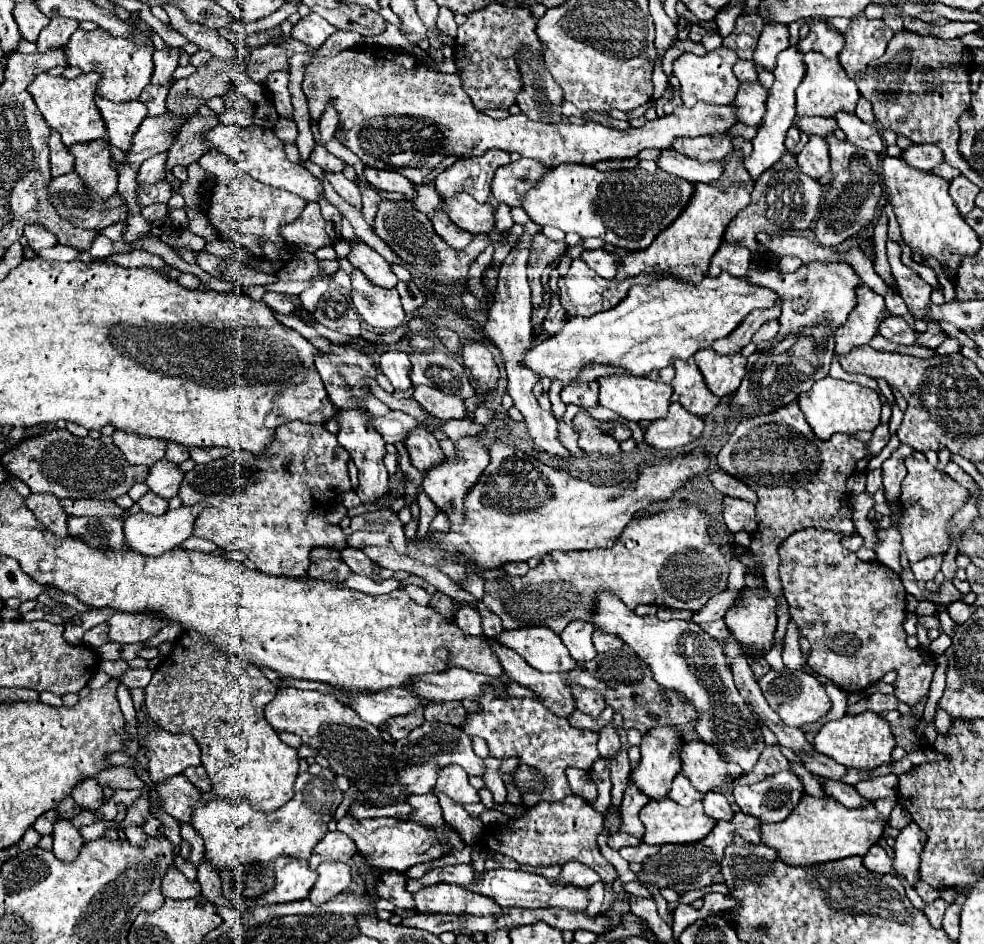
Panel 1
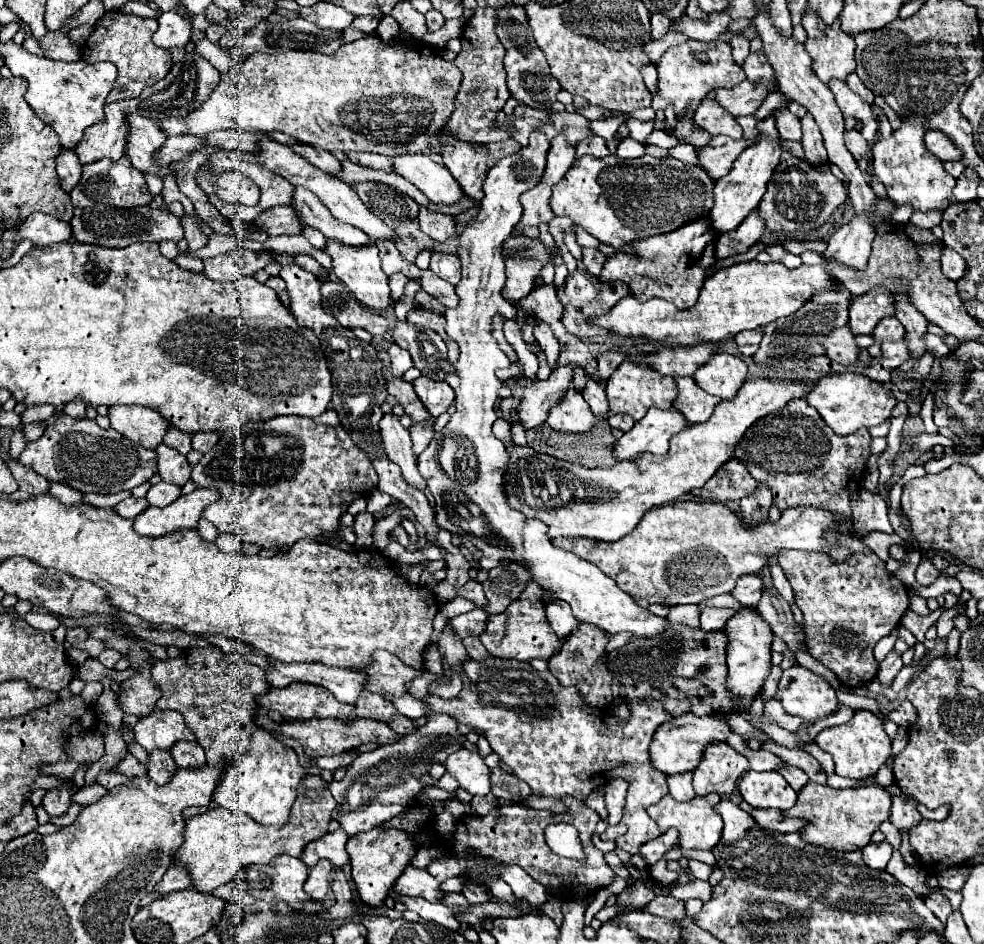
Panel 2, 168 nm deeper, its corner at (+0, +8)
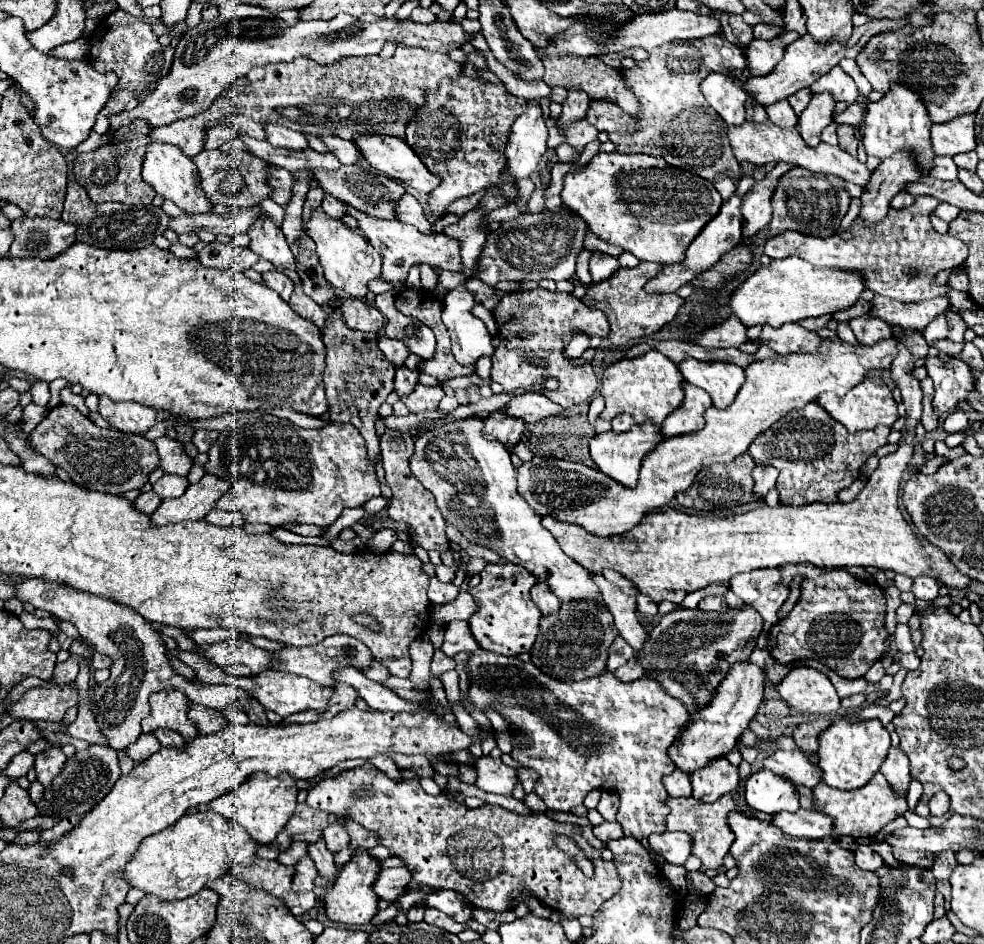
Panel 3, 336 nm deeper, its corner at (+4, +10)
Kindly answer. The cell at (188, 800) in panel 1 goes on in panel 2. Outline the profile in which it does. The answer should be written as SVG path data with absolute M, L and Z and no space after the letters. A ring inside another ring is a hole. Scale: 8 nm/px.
M153 750L149 754L149 760L147 760L147 774L153 782L159 782L161 786L169 782L169 778L173 776L173 772L177 770L173 758L171 758L171 752L169 750Z

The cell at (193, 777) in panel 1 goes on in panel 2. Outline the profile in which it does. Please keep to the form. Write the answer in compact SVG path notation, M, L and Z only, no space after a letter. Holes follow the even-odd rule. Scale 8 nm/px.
M179 740L177 744L173 744L171 748L171 756L177 764L177 768L199 768L205 764L205 752L197 742L187 742L187 740Z

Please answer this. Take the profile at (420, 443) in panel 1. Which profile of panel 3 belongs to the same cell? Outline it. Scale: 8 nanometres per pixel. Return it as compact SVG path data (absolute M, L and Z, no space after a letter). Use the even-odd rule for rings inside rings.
M407 366L397 368L397 372L395 372L395 390L393 390L393 392L395 392L399 398L411 394L411 390L413 390L415 384L417 384L417 376L419 376L417 370L409 370Z

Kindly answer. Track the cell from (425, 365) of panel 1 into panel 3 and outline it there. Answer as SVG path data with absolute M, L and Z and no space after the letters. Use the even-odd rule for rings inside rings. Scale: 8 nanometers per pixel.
M393 292L379 294L375 298L375 306L385 316L385 336L387 338L397 338L397 340L405 342L405 346L409 348L409 352L417 354L423 360L433 358L435 336L433 336L431 328L425 326L423 322L415 320L415 318L403 316L395 308L395 294Z

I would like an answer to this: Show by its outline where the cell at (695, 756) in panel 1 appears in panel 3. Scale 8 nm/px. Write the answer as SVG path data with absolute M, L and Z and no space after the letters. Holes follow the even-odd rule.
M725 756L711 760L701 770L691 774L693 798L701 802L715 802L719 796L733 792L739 786L739 768Z

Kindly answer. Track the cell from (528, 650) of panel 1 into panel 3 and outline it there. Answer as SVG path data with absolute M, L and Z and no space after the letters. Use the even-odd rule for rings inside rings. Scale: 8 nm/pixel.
M501 558L497 564L487 564L481 570L481 582L469 590L479 602L479 612L469 618L469 628L483 650L503 656L517 656L531 650L539 634L541 620L541 612L531 600L529 592L535 584L535 578L531 578L523 566L507 562L505 558Z

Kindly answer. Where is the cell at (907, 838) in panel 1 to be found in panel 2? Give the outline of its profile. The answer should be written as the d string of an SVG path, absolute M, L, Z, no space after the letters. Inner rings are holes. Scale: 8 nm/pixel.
M895 794L893 796L893 808L891 808L891 822L901 830L901 828L913 828L915 824L919 824L919 810L917 810L917 802L913 796L907 794Z

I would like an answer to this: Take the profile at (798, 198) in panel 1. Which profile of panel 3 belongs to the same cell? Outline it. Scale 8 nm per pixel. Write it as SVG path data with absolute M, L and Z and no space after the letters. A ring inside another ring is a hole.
M791 168L783 178L779 178L777 190L771 198L773 204L773 230L785 232L785 230L797 230L809 236L831 236L843 216L847 214L847 208L851 204L851 196L843 188L843 180L829 176L829 174L811 174L803 168Z

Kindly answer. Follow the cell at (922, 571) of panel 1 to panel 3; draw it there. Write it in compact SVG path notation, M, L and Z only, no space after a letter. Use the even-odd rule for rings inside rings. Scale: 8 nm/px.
M915 578L915 584L913 584L913 594L919 598L919 600L933 600L937 598L939 594L939 584L933 580L933 578Z

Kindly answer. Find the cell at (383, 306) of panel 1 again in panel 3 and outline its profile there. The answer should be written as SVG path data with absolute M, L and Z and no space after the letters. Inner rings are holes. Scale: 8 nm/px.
M315 208L311 212L311 220L305 224L305 232L317 244L317 256L327 282L335 288L345 290L353 298L365 300L369 282L381 274L381 254L373 250L365 236L359 234L359 228L347 228L337 218L331 218L321 208Z

